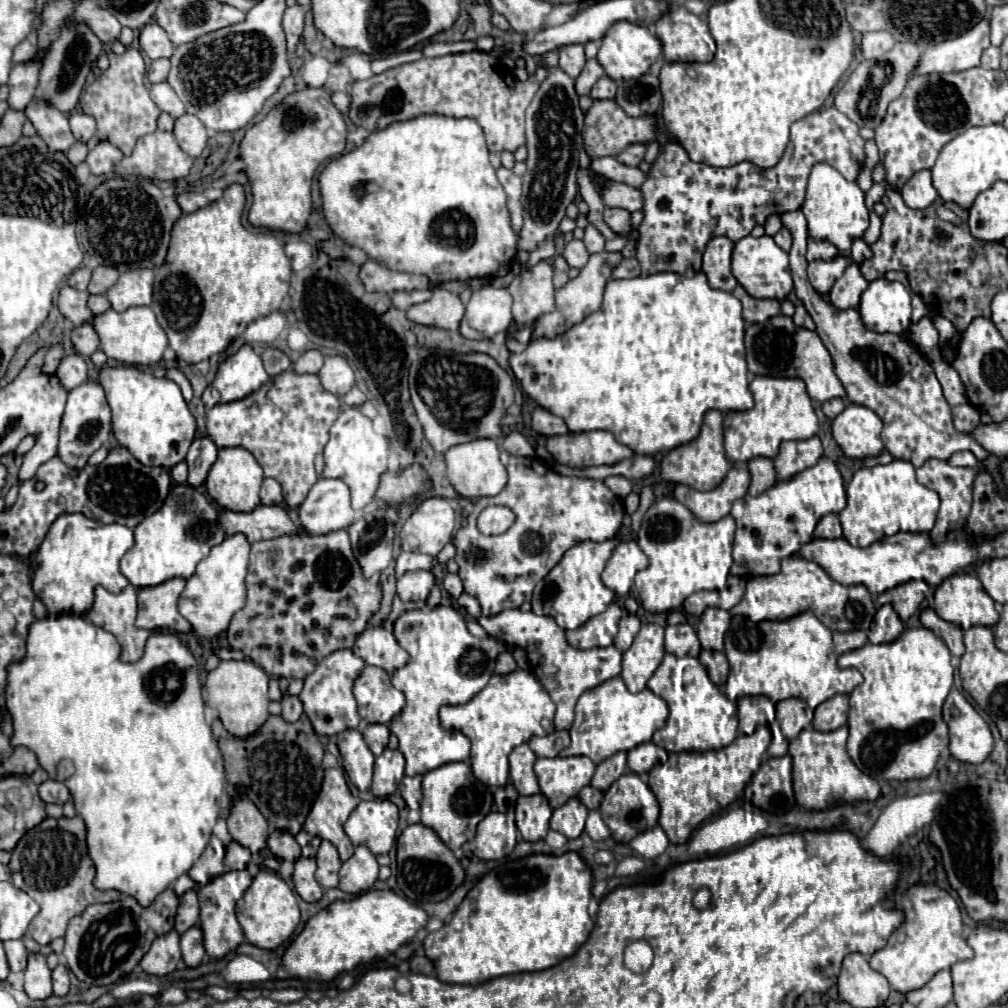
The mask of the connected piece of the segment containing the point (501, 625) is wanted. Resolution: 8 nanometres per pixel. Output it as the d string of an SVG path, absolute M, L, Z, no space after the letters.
M504 610L496 616L478 618L478 624L488 632L488 636L506 642L508 646L518 646L526 650L530 670L536 674L536 678L556 704L556 718L554 718L556 730L568 730L572 726L574 706L586 690L620 674L622 664L620 650L616 650L614 646L576 650L566 642L564 630L558 628L558 624L548 616L536 616L534 612L522 612L522 610Z

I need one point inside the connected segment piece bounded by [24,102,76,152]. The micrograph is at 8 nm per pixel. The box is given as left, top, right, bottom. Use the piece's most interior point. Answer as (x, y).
(52, 126)

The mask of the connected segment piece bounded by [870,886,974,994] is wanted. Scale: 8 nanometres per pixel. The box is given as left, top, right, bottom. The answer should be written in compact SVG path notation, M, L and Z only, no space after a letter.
M916 886L894 900L904 912L906 920L898 930L892 932L888 944L870 956L870 966L884 974L890 988L896 992L912 992L922 988L936 972L950 970L952 964L970 960L974 956L972 948L960 936L962 916L956 900L936 886Z

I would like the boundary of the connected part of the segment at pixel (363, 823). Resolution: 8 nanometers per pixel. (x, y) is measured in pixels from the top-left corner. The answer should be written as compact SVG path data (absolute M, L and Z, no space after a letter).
M390 800L360 802L344 824L354 846L364 844L372 854L388 854L396 842L398 808Z

